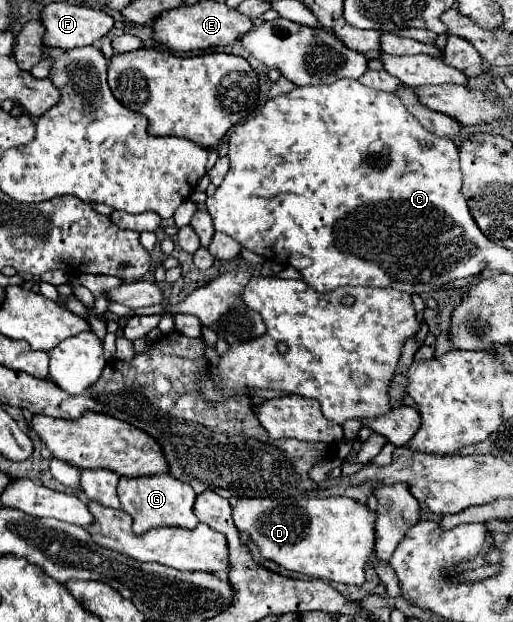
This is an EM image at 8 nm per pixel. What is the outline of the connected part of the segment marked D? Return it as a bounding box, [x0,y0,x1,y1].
[233,498,375,584]

